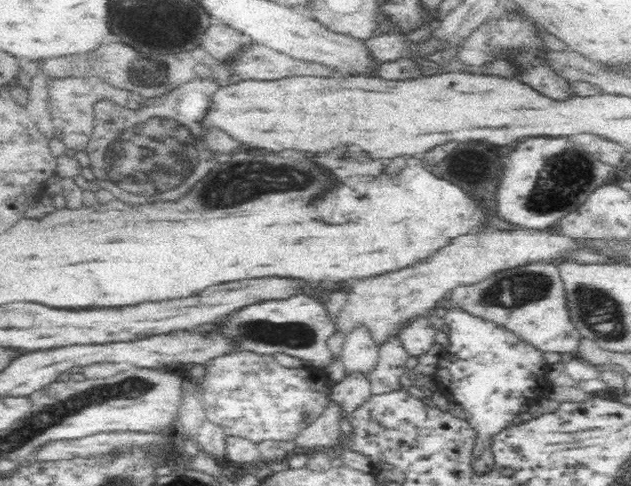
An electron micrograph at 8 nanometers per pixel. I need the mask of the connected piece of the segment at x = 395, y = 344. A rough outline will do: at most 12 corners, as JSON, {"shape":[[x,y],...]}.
{"shape":[[399,324],[379,346],[368,377],[371,394],[400,386],[399,368],[409,363]]}

